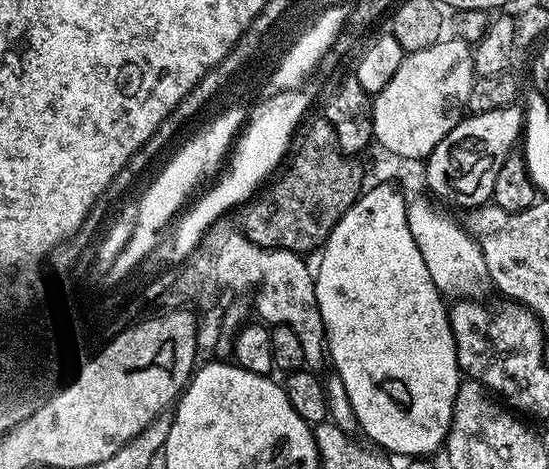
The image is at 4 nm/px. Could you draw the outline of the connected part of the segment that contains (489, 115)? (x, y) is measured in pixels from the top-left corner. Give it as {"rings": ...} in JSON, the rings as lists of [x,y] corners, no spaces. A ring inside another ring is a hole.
{"rings":[[[519,105],[497,108],[494,112],[469,113],[426,159],[427,189],[433,190],[444,202],[452,206],[475,208],[485,205],[494,192],[498,168],[506,156],[521,141],[525,111]]]}

